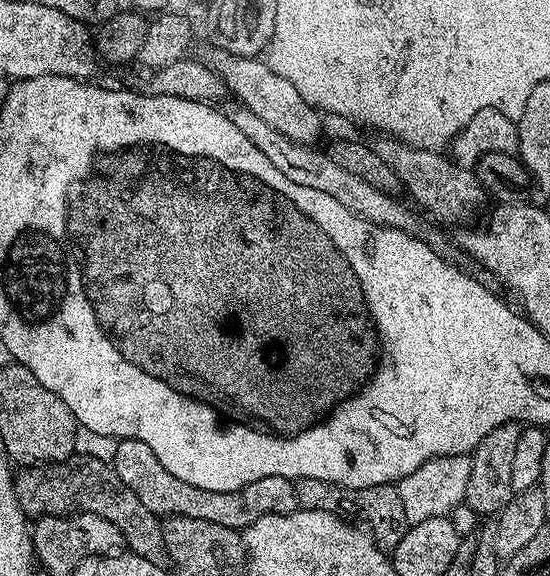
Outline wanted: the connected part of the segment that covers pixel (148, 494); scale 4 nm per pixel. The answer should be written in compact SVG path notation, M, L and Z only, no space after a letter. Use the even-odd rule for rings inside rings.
M139 439L118 440L118 450L111 466L123 484L139 495L143 507L162 519L207 519L207 523L219 523L223 527L243 531L263 515L294 513L299 508L296 484L288 477L267 475L267 479L255 479L255 483L247 483L247 487L239 487L239 491L203 491L203 487L191 487L191 483L175 479L175 475L171 475L171 471L167 471L167 467L155 459L155 451L151 451L147 443L139 443Z

